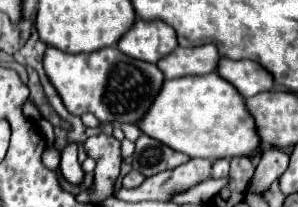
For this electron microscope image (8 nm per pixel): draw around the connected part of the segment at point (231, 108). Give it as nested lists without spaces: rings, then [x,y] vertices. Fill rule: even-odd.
[[[208,73],[204,77],[166,79],[138,127],[148,137],[154,137],[156,141],[190,157],[232,159],[250,155],[260,145],[260,137],[256,137],[256,127],[248,115],[244,97],[240,97],[240,93],[236,93],[236,89],[216,73]]]

